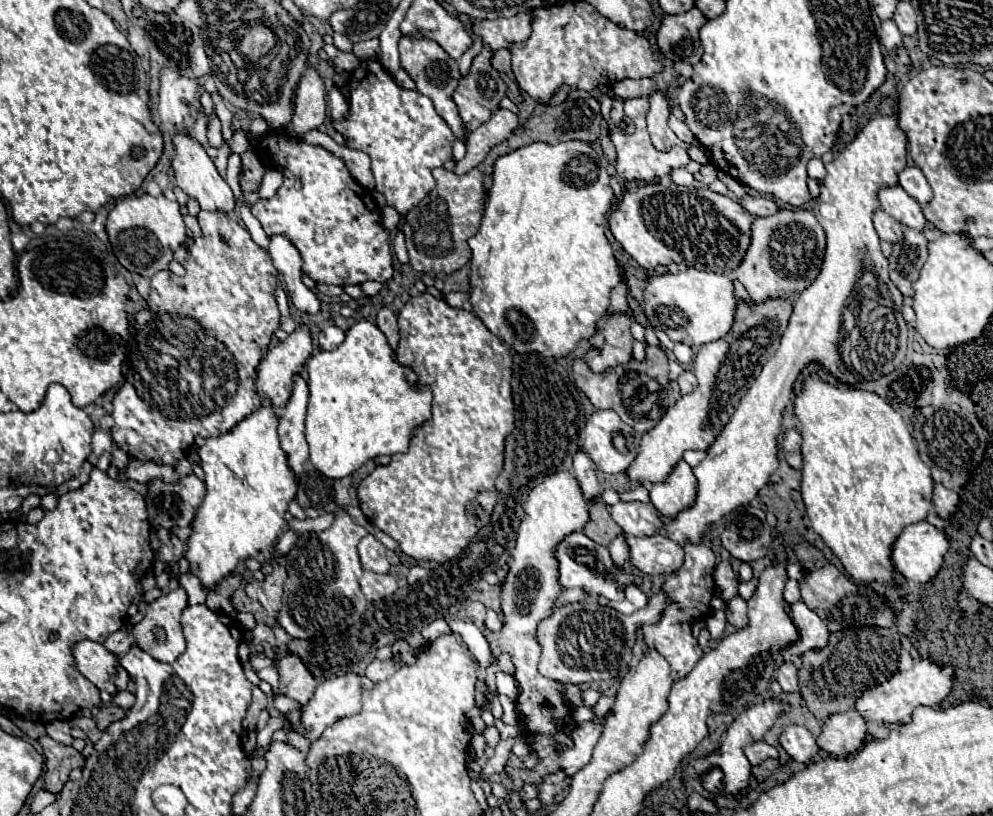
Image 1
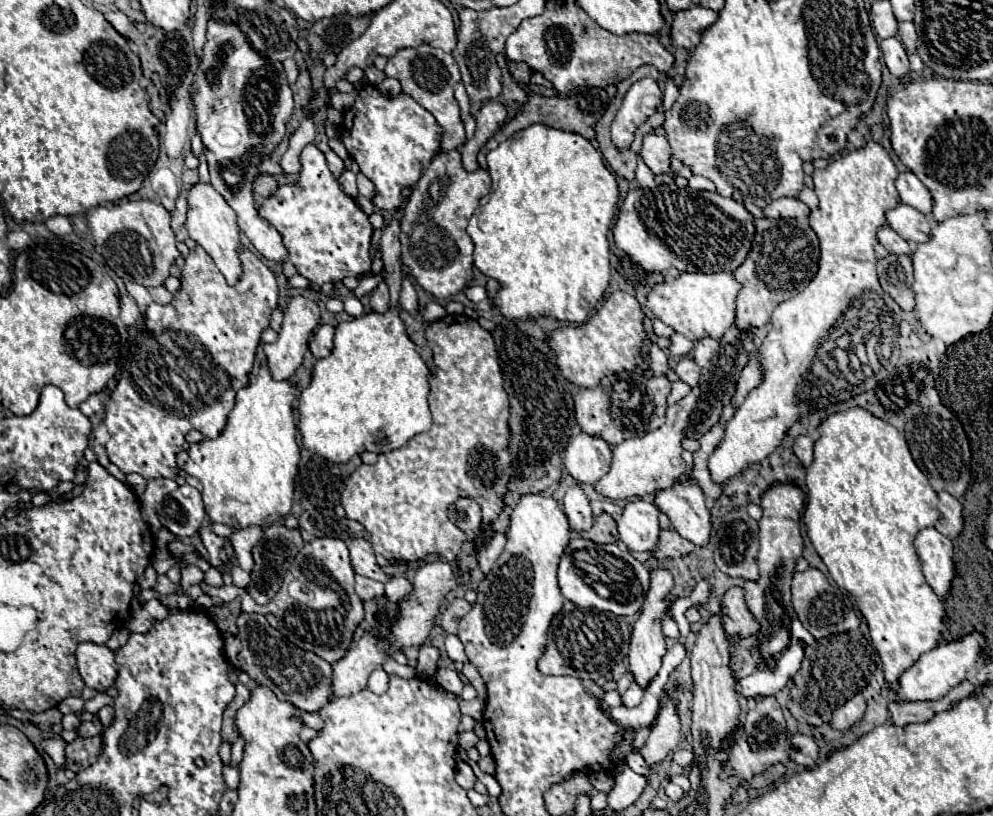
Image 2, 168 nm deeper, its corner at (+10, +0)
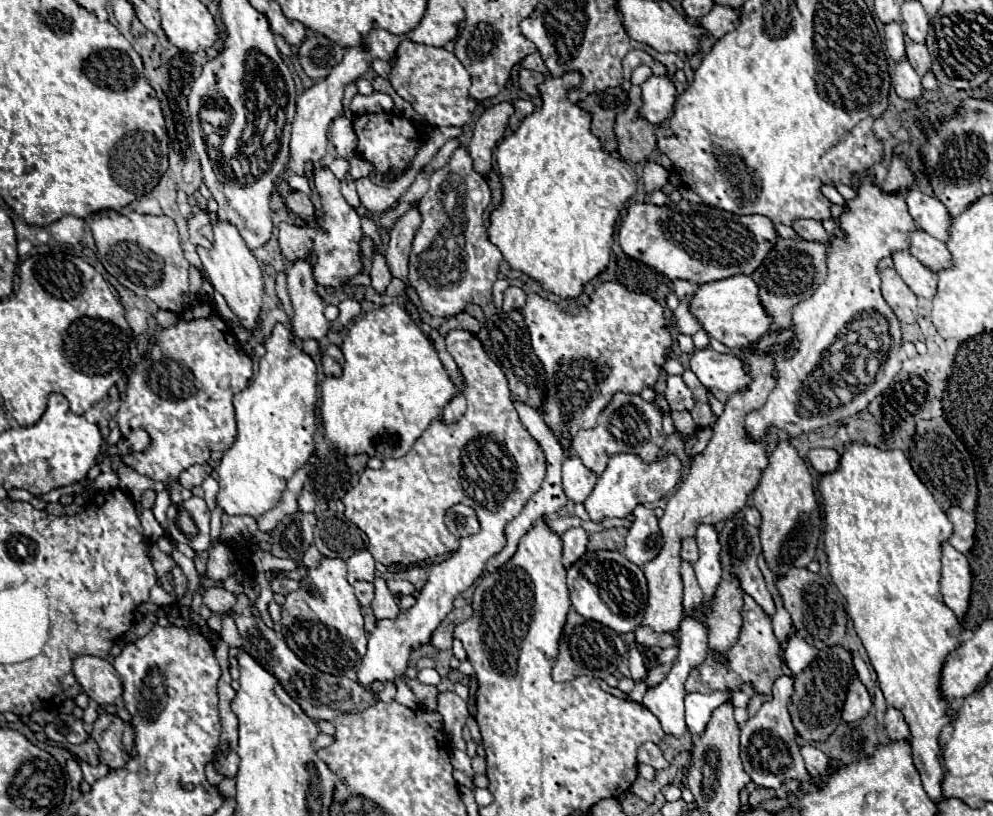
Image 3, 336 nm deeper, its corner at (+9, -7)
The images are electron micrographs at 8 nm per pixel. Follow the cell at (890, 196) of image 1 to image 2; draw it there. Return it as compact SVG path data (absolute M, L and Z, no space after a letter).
M898 203L894 209L888 209L886 221L906 241L914 241L914 243L928 241L930 235L928 217L906 203Z

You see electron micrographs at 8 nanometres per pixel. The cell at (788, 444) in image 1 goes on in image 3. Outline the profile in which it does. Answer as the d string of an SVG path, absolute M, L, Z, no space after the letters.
M815 448L809 452L809 460L813 464L815 470L819 470L821 474L829 474L833 470L837 470L839 466L839 452L837 450L827 450L827 448Z

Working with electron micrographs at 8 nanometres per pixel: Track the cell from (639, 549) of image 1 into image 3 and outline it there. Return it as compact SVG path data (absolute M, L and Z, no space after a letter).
M687 538L683 540L683 546L681 546L681 558L687 560L687 562L697 562L699 558L699 550L697 550L697 540L695 538Z

